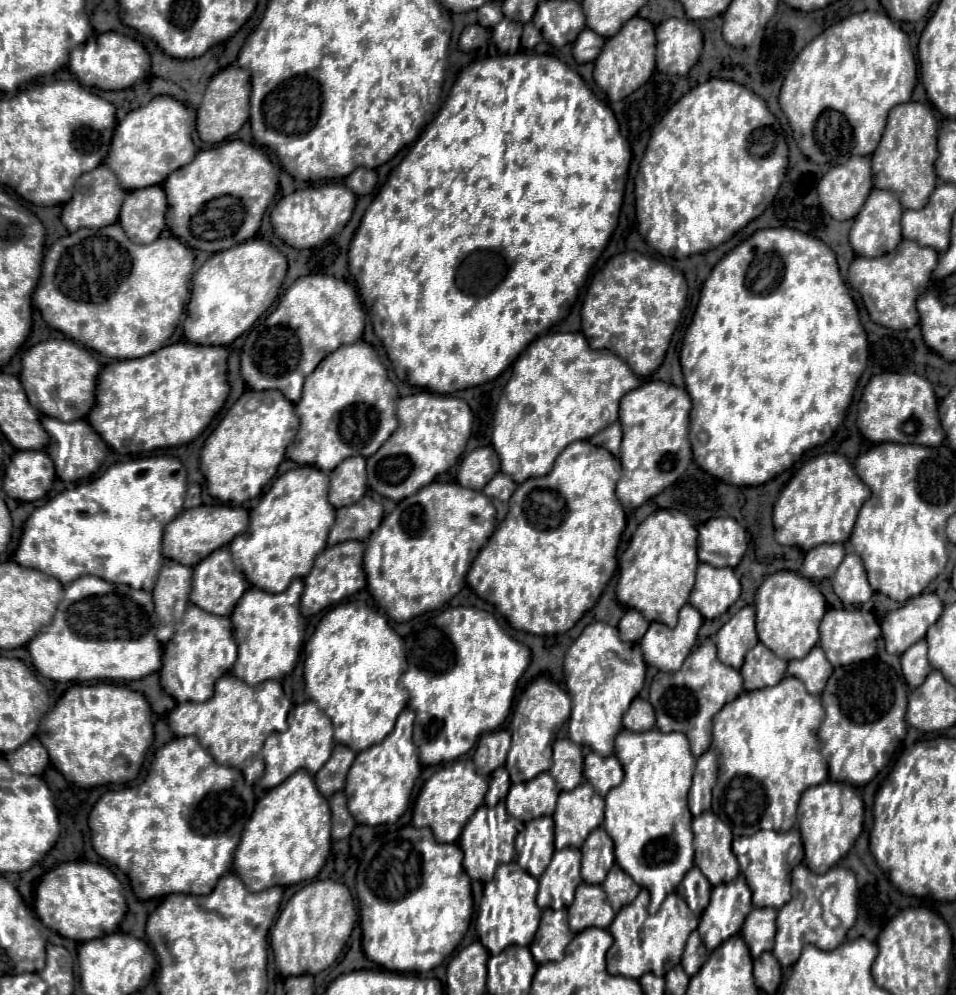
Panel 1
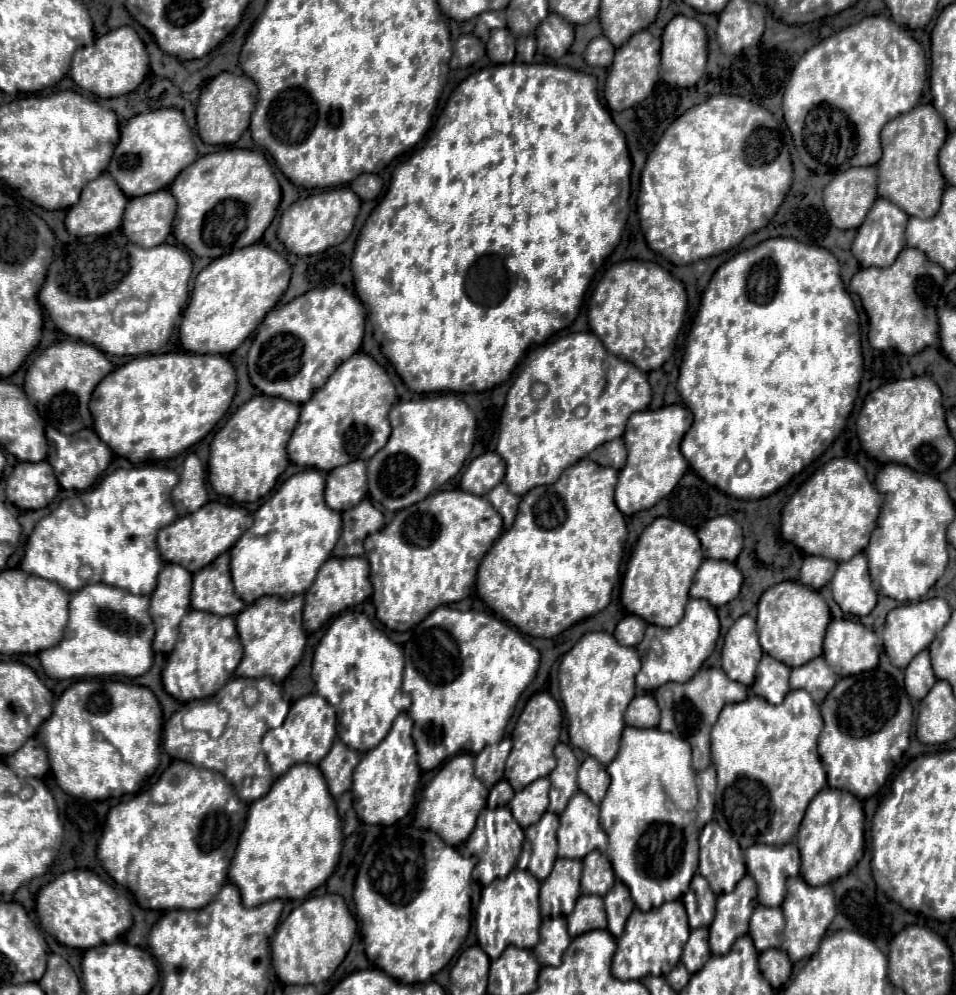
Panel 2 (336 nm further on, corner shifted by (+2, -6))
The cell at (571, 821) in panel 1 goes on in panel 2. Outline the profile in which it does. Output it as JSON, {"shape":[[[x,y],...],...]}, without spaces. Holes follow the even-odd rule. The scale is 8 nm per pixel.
{"shape":[[[577,792],[565,812],[559,816],[561,820],[561,826],[557,830],[557,844],[559,844],[559,856],[561,858],[585,858],[587,852],[593,852],[593,850],[599,850],[599,852],[605,852],[607,850],[607,834],[605,830],[601,828],[599,824],[599,806],[595,806],[587,794],[583,792]]]}

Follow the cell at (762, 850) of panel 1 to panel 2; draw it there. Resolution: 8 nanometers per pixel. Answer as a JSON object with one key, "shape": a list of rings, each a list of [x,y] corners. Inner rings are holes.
{"shape":[[[755,844],[747,848],[745,864],[757,882],[759,902],[763,906],[781,906],[787,878],[800,872],[800,852],[795,844]]]}

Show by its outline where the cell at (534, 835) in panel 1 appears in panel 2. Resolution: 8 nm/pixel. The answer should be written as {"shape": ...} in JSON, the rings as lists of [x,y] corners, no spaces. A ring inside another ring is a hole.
{"shape":[[[545,812],[543,818],[525,830],[525,840],[517,862],[517,868],[529,870],[539,882],[543,882],[557,860],[557,828],[559,818],[553,812]]]}

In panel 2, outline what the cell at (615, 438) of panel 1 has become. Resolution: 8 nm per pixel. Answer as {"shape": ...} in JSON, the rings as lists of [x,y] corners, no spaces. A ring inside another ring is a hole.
{"shape":[[[617,438],[617,440],[611,440],[611,442],[605,442],[603,446],[595,448],[589,458],[601,466],[609,466],[609,468],[615,468],[615,470],[621,470],[625,460],[627,460],[627,450],[625,450],[625,444],[623,444],[623,438]]]}

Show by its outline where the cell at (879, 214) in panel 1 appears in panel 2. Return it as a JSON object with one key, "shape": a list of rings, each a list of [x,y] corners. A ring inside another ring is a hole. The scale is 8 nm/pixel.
{"shape":[[[877,198],[873,208],[869,210],[865,222],[857,230],[857,238],[853,240],[851,252],[859,260],[861,266],[881,266],[887,268],[895,262],[895,256],[905,248],[905,226],[907,226],[907,212],[885,198]]]}

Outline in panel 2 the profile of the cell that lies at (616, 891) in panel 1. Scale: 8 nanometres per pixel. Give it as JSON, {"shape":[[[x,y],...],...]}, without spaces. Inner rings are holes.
{"shape":[[[617,880],[615,886],[607,892],[607,896],[605,896],[603,900],[607,920],[609,920],[607,930],[609,930],[615,938],[619,938],[621,932],[623,932],[623,924],[627,922],[627,916],[629,916],[631,910],[633,910],[631,894],[629,894],[627,886]]]}

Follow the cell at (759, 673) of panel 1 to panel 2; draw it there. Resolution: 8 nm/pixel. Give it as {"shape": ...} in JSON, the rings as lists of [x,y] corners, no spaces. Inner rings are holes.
{"shape":[[[763,654],[751,690],[757,696],[765,698],[769,704],[781,704],[789,692],[789,672],[789,666],[771,658],[769,654]]]}

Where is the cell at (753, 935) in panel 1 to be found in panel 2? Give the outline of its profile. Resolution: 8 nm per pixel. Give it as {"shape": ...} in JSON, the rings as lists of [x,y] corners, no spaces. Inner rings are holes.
{"shape":[[[759,904],[749,924],[749,936],[753,938],[755,948],[759,952],[769,948],[779,948],[781,934],[783,934],[783,910]]]}

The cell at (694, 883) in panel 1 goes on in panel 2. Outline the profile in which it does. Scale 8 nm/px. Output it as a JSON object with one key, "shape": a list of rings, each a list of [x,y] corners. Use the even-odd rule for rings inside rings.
{"shape":[[[695,874],[691,880],[689,892],[683,896],[683,904],[689,916],[689,926],[691,928],[701,928],[709,926],[715,914],[715,894],[711,892],[707,880],[703,876]]]}

